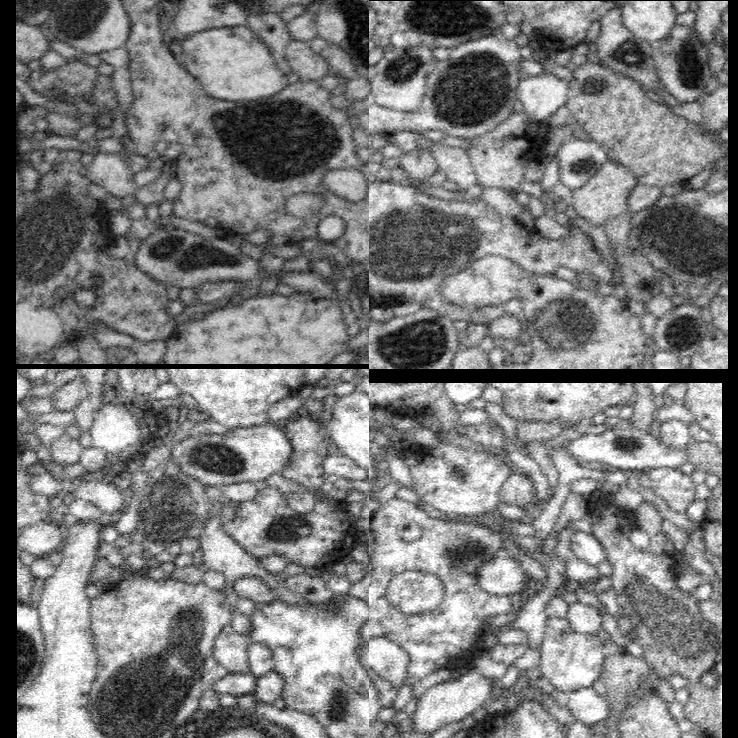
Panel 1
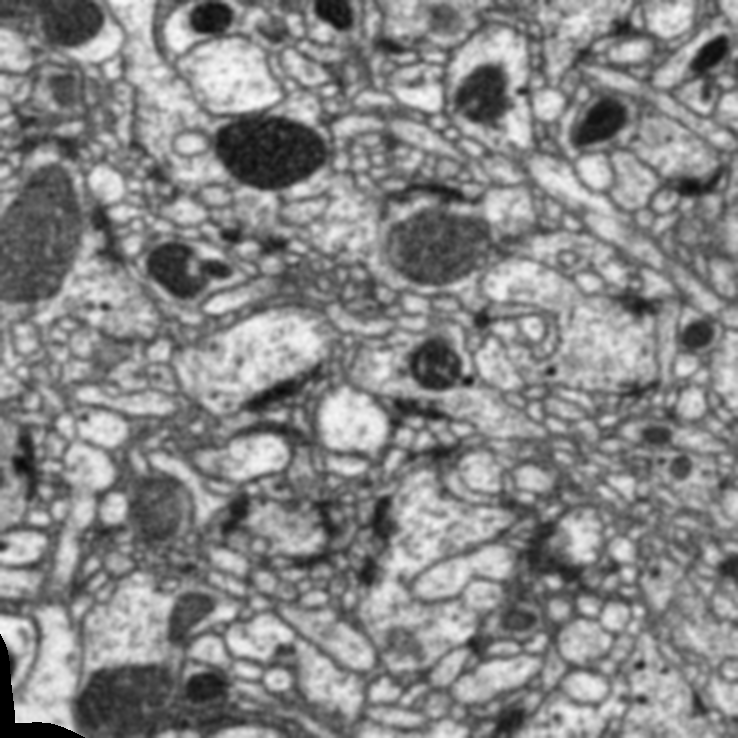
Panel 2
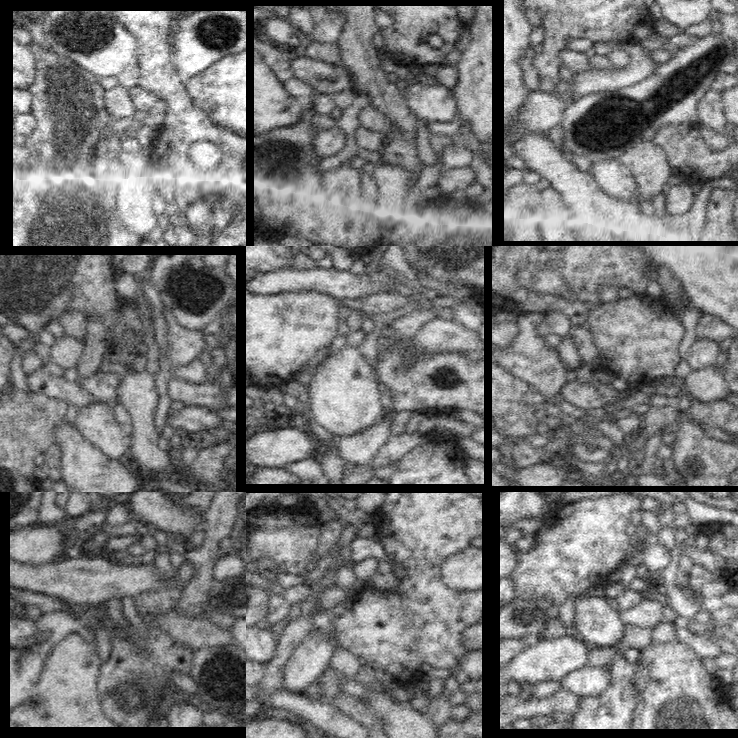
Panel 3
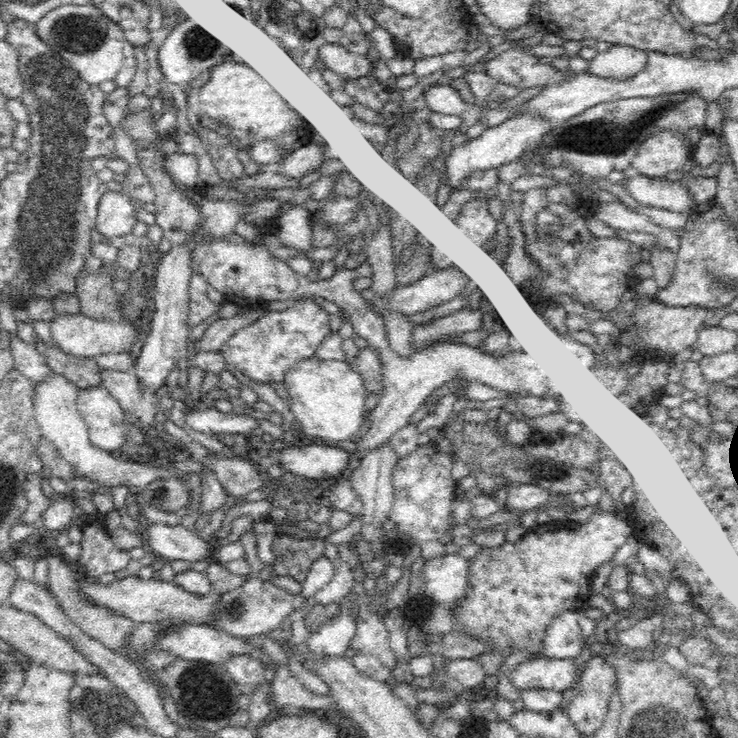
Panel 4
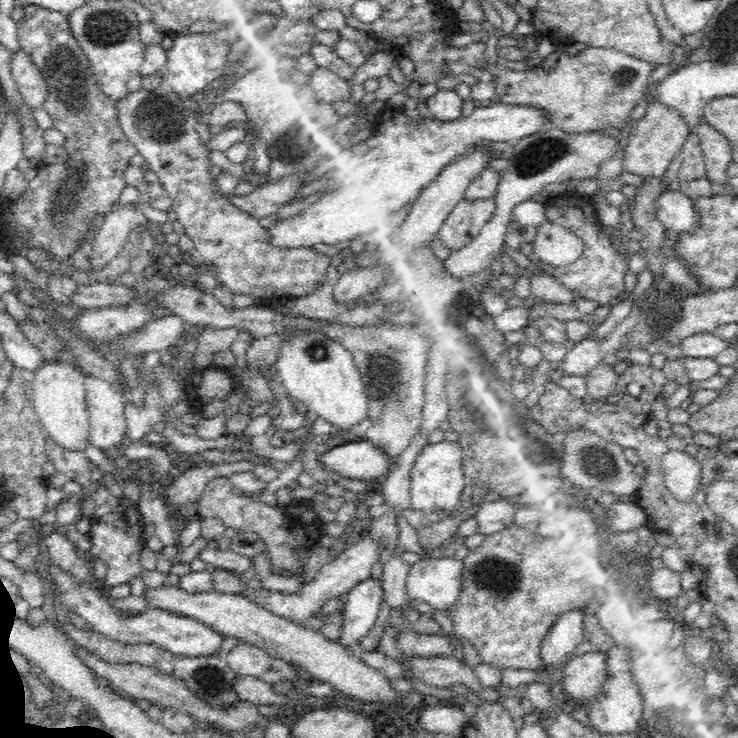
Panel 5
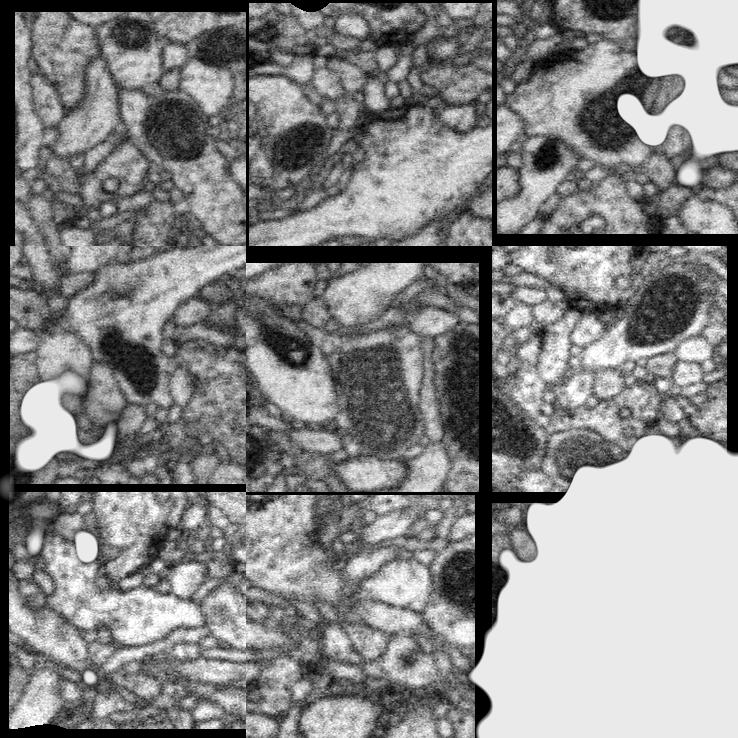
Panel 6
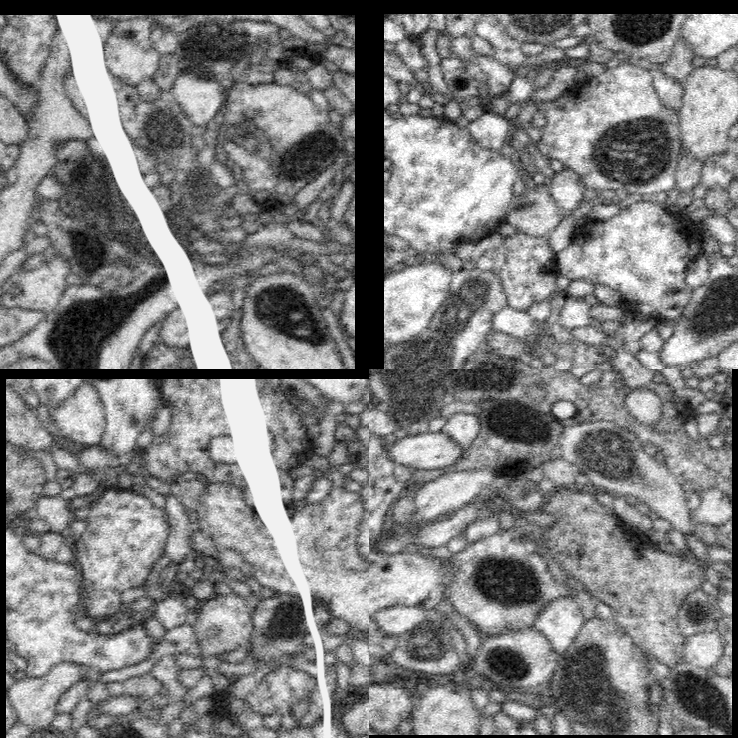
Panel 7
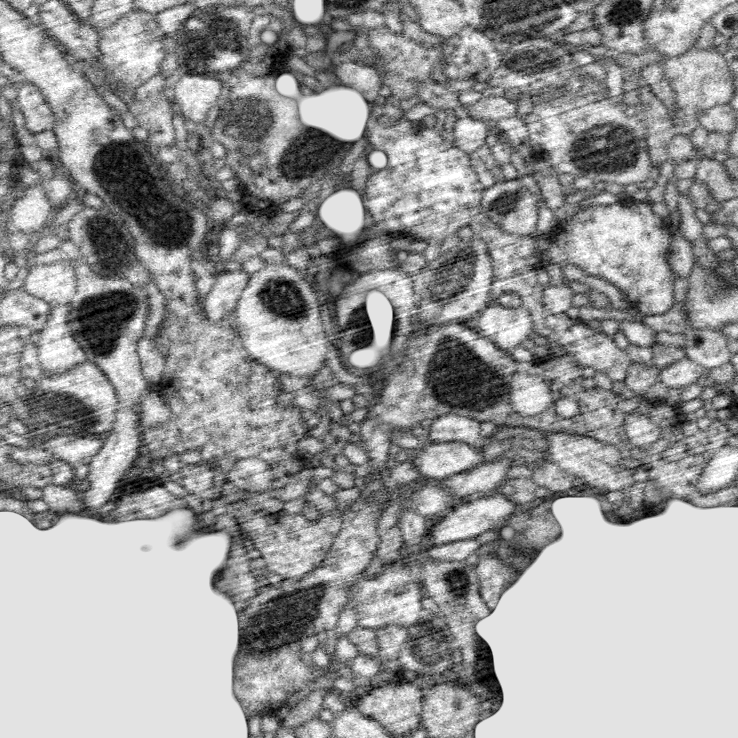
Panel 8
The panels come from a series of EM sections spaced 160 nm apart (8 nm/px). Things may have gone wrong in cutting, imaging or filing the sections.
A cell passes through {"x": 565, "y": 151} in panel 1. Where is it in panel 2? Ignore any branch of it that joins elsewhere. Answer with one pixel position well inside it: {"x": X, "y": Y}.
{"x": 596, "y": 169}

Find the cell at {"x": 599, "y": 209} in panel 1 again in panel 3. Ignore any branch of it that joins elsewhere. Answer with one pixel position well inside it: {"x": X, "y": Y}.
{"x": 649, "y": 163}

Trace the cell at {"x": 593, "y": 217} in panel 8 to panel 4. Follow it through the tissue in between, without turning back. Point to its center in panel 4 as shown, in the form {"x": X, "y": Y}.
{"x": 596, "y": 271}

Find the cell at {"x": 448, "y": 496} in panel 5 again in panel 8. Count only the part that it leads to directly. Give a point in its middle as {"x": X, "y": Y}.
{"x": 446, "y": 429}

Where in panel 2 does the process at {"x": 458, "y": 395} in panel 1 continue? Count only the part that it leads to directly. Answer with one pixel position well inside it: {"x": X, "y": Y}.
{"x": 492, "y": 361}

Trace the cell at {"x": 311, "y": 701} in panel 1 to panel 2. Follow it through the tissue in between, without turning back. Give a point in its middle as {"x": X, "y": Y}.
{"x": 268, "y": 640}

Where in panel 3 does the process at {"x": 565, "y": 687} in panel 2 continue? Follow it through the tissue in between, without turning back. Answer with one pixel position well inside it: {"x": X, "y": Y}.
{"x": 590, "y": 681}

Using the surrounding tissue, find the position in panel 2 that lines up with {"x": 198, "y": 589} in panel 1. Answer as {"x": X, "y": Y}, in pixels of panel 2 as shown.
{"x": 182, "y": 590}

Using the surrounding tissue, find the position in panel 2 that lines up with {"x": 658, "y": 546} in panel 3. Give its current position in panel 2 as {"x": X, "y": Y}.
{"x": 642, "y": 554}

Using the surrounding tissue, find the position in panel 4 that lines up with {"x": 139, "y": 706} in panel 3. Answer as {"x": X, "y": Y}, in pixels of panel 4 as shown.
{"x": 110, "y": 725}

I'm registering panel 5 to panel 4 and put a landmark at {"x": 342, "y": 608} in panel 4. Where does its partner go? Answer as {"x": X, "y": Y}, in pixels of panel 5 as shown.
{"x": 352, "y": 609}

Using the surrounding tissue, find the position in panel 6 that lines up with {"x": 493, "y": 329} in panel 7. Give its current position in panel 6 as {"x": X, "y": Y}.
{"x": 449, "y": 337}

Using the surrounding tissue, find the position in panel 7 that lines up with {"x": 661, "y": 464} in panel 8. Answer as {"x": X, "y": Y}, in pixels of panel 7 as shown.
{"x": 672, "y": 456}

